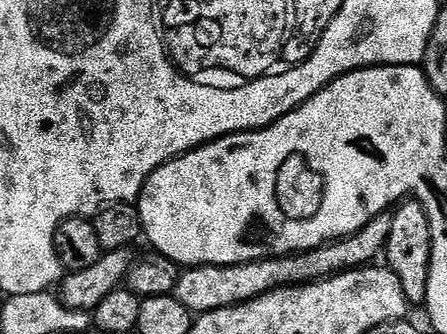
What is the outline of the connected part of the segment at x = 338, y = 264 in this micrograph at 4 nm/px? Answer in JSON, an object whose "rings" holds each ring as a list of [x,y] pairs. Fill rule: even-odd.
{"rings":[[[378,214],[356,234],[338,238],[335,242],[325,242],[300,254],[281,254],[232,266],[193,266],[180,273],[174,295],[177,300],[181,300],[181,304],[185,304],[187,311],[198,316],[213,312],[217,308],[240,306],[241,303],[260,298],[271,290],[301,286],[308,282],[318,282],[321,278],[332,278],[333,275],[343,274],[346,270],[358,270],[361,266],[372,265],[378,259],[375,257],[378,254],[380,257],[386,251],[389,228],[393,228],[391,214]]]}

